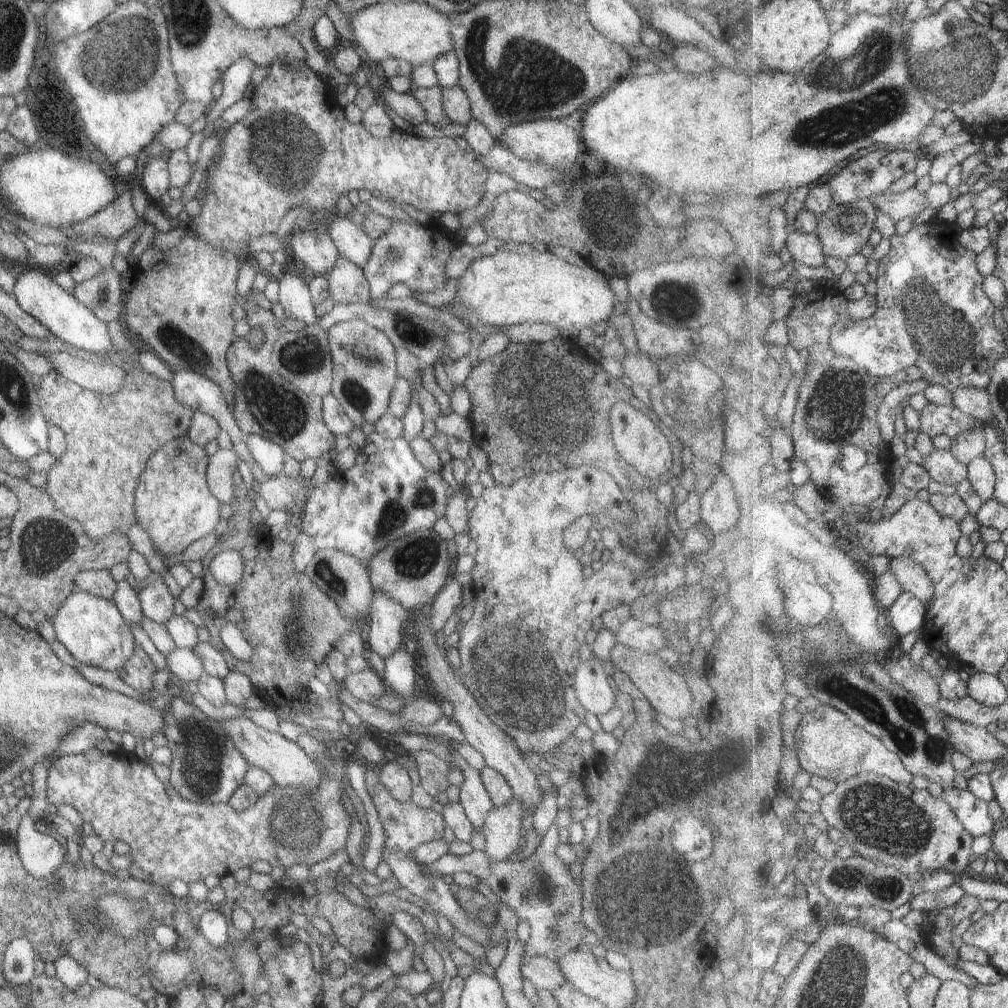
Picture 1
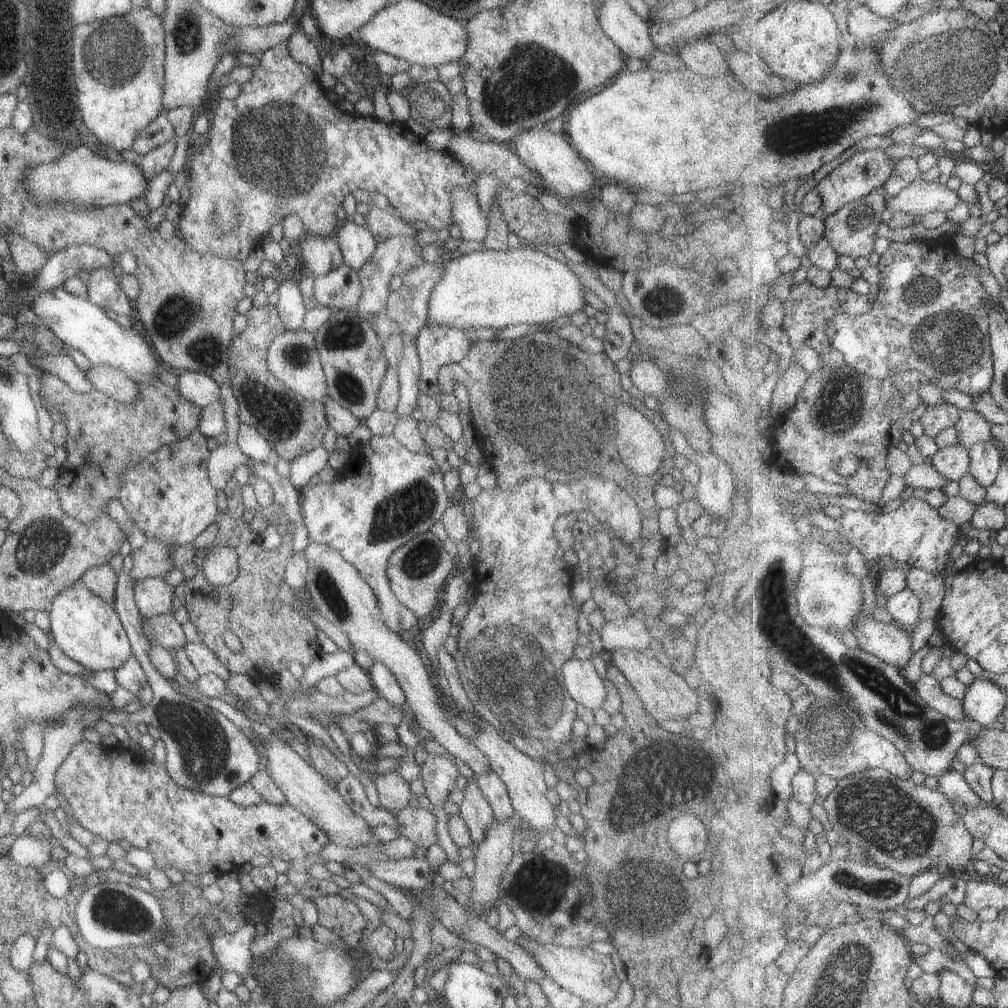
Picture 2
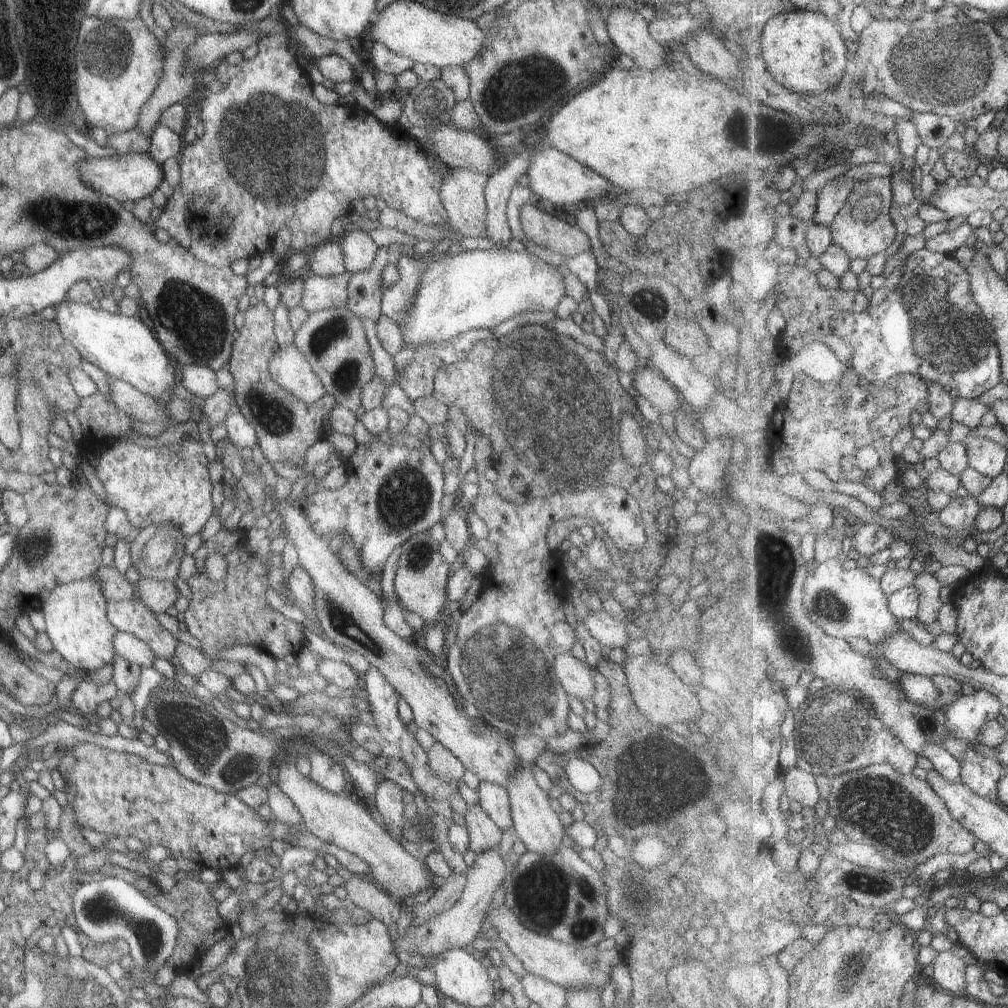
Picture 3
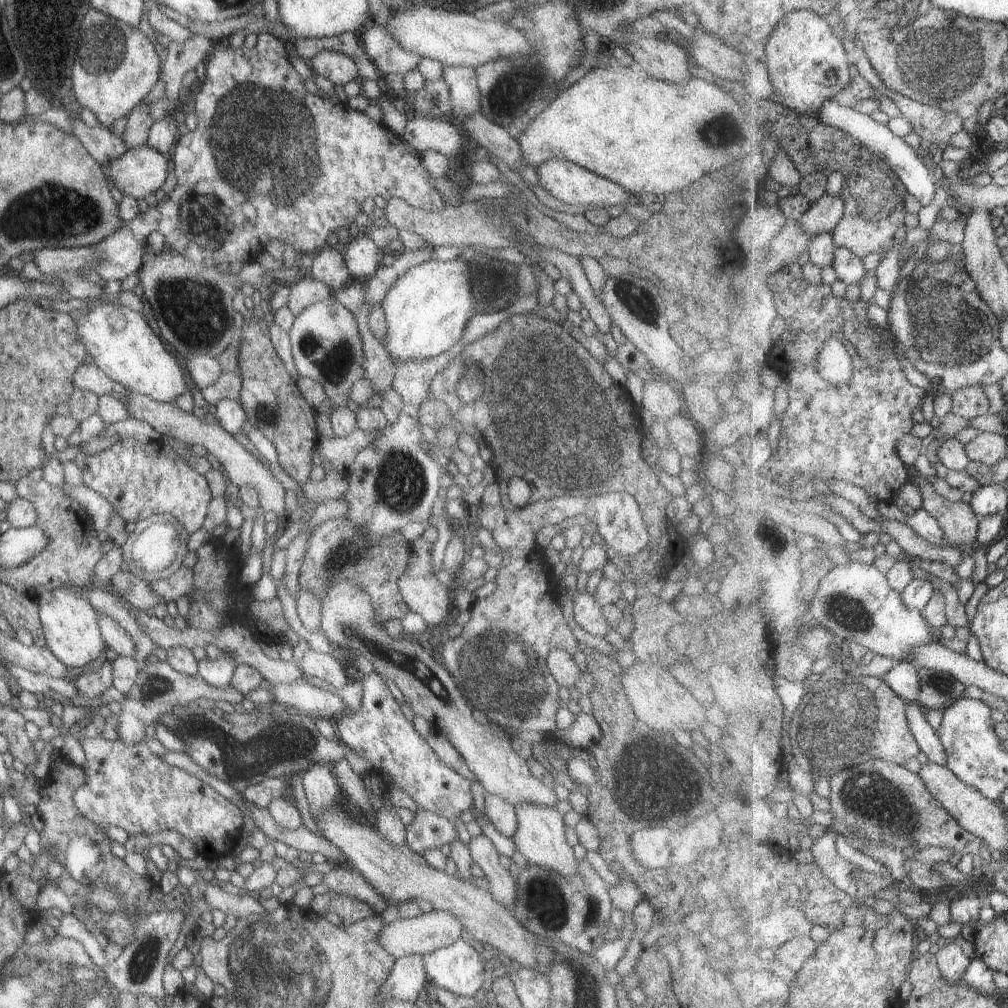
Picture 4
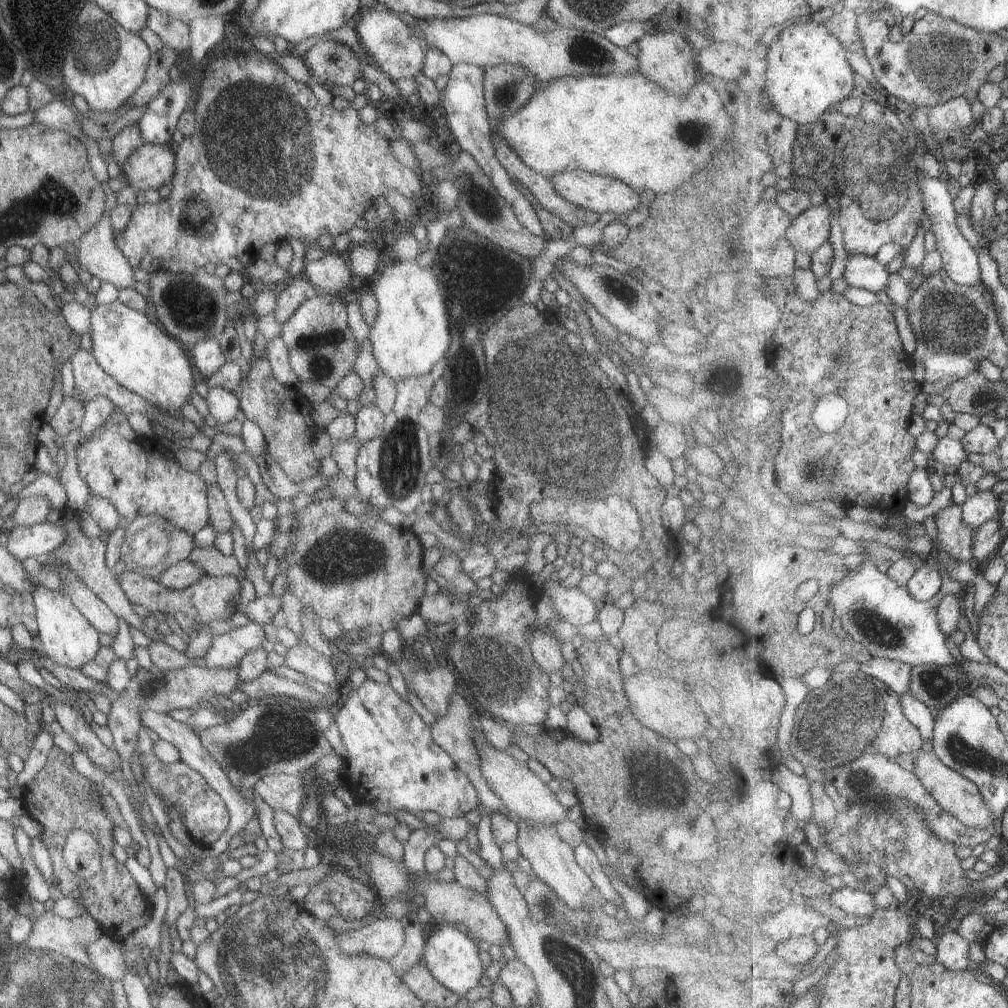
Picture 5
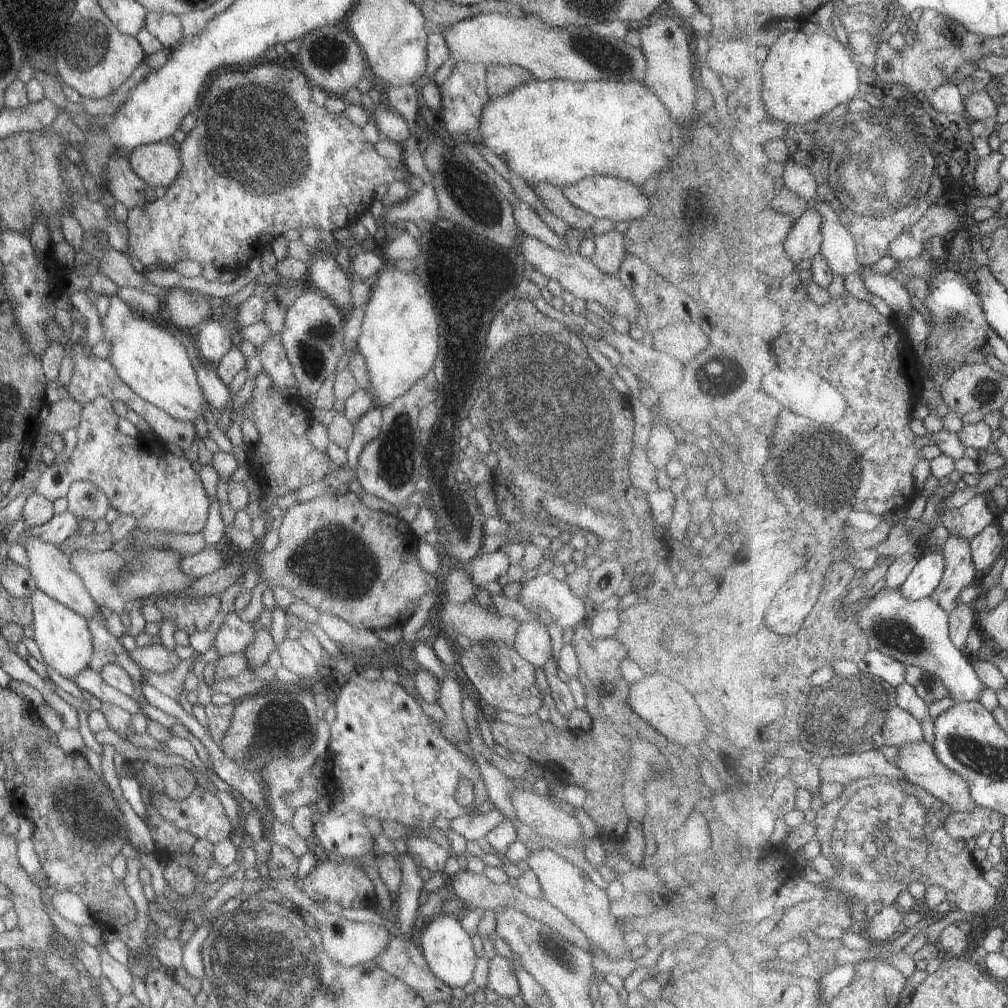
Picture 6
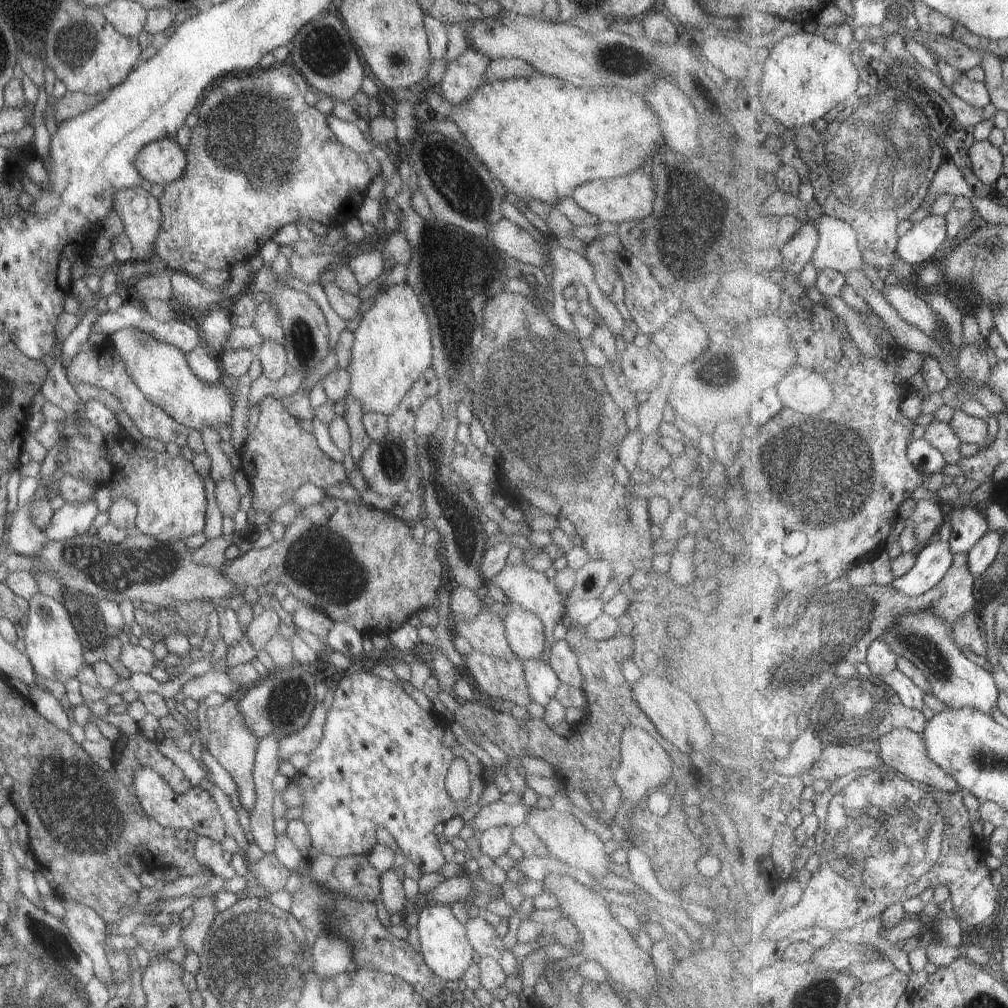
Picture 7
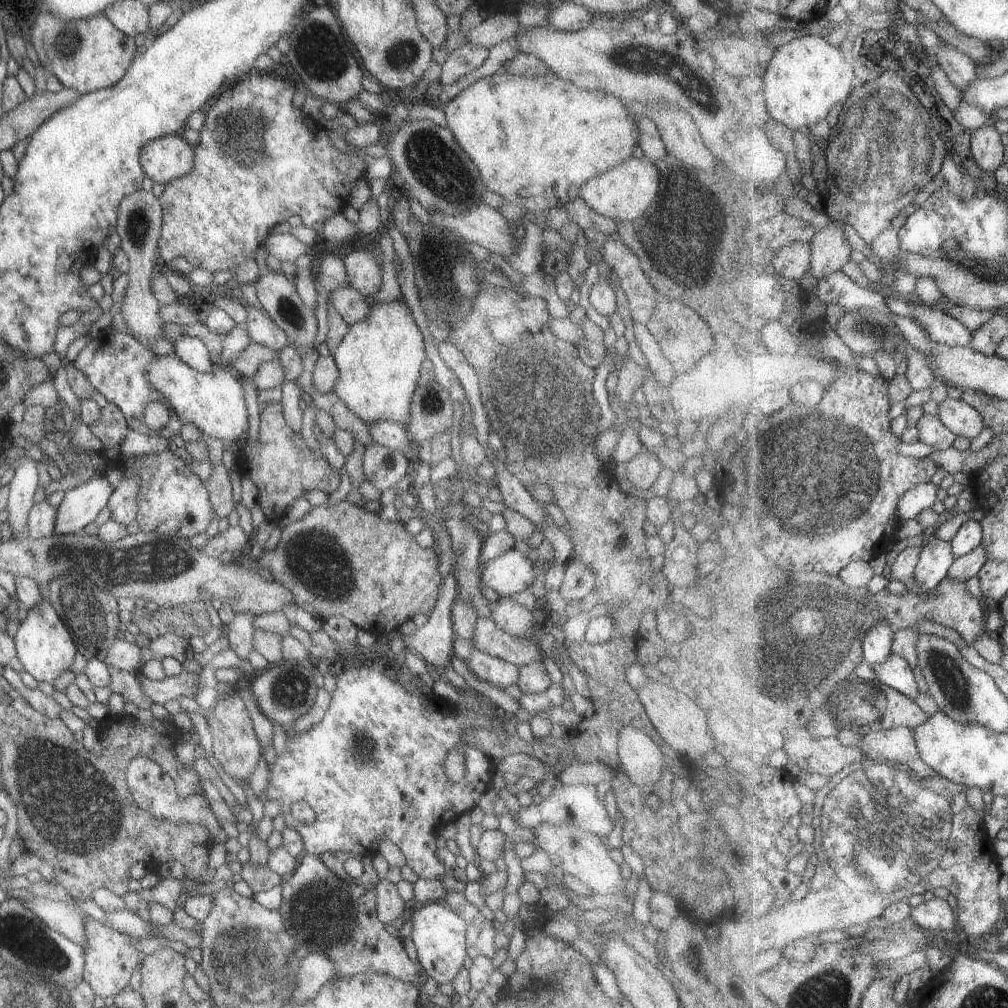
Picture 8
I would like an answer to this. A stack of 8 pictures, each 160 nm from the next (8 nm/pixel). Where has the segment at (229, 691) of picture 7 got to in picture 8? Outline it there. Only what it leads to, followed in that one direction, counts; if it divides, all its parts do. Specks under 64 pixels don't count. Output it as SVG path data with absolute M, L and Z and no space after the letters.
M197 669L181 671L179 674L164 677L160 681L152 681L141 676L137 676L143 694L149 697L153 703L165 704L171 698L178 699L181 696L194 698L201 690L198 685Z

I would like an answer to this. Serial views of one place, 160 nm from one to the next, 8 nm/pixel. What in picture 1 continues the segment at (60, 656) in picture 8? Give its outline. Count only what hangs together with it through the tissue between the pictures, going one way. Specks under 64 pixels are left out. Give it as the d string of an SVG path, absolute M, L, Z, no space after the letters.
M71 590L49 622L55 632L56 640L75 660L106 671L120 669L136 645L129 624L121 618L113 601L85 591Z

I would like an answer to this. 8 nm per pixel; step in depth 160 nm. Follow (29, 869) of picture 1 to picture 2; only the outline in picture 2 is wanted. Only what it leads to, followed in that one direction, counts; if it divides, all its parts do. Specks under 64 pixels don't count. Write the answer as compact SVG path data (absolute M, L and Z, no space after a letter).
M22 832L8 848L7 856L20 867L39 870L50 861L51 846L45 838L36 839Z

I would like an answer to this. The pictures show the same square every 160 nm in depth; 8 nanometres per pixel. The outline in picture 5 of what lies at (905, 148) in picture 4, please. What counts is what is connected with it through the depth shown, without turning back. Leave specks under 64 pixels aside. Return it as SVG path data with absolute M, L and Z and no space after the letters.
M925 173L920 176L921 192L923 193L925 203L925 217L929 217L932 224L932 232L935 235L937 248L941 251L944 265L943 269L948 271L951 278L961 285L975 286L982 282L981 265L979 250L973 248L967 238L961 234L959 226L957 226L957 212L953 206L953 198L951 192L947 190L947 186L943 184L941 177L929 177Z

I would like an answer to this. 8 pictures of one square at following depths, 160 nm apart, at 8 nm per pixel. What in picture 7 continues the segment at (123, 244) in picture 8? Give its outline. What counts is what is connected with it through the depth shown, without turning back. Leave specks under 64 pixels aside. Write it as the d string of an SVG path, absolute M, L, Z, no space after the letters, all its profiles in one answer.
M137 185L115 190L112 209L123 224L122 232L132 244L136 262L147 260L153 255L153 239L160 221L158 200Z

